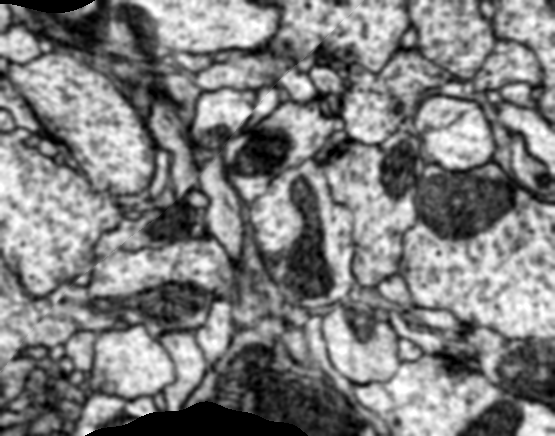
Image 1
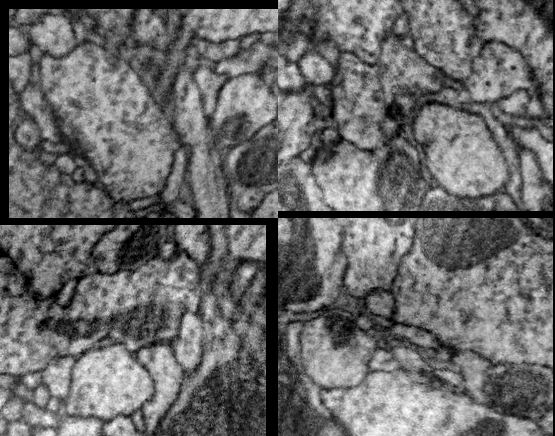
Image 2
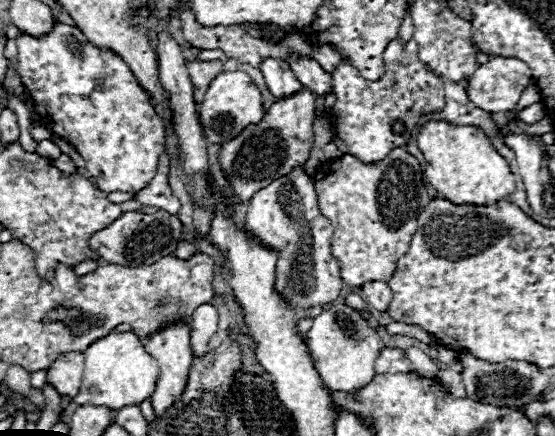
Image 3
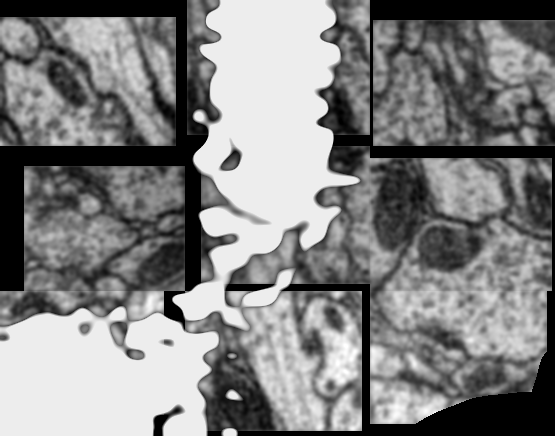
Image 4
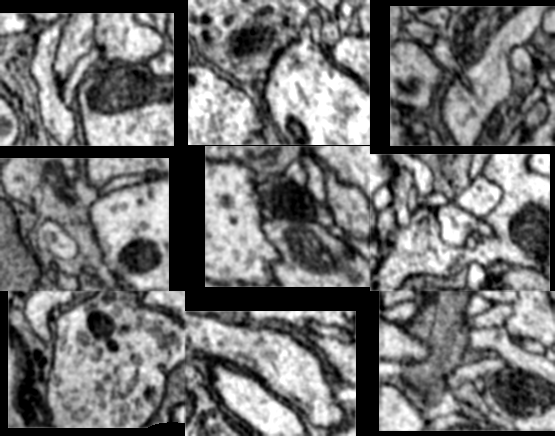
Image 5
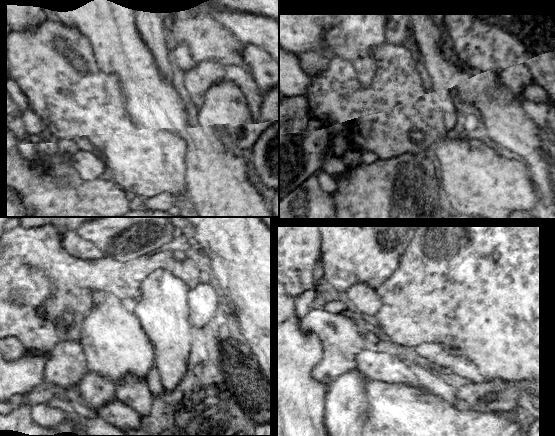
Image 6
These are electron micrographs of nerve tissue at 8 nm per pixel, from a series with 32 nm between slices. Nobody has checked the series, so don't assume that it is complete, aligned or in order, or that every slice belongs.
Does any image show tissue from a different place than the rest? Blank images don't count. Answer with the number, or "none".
5

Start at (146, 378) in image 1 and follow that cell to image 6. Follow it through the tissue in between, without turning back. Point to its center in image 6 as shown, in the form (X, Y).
(114, 341)

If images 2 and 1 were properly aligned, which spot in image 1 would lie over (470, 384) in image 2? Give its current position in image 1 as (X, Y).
(483, 366)

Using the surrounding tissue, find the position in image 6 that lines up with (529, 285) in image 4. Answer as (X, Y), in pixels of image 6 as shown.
(532, 273)

